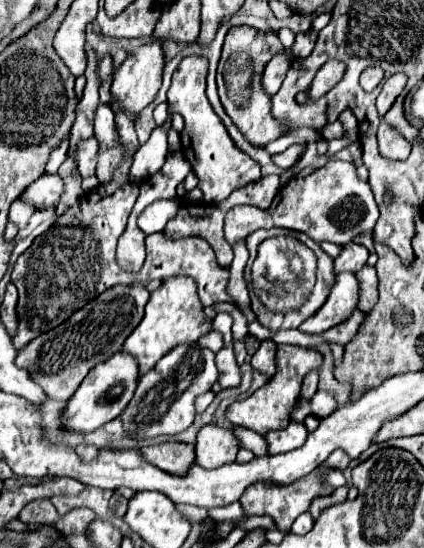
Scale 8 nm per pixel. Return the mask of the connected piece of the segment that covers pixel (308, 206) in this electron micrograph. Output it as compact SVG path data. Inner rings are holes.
M331 159L325 167L313 171L307 177L293 177L275 195L269 209L259 209L253 205L233 207L225 217L225 239L235 245L243 241L257 229L285 227L301 231L314 241L331 241L344 246L355 236L371 233L379 218L379 207L367 181L361 181L355 173L355 165L349 161ZM347 204L351 207L347 207ZM341 208L346 208L341 210ZM325 215L325 217L319 217Z

